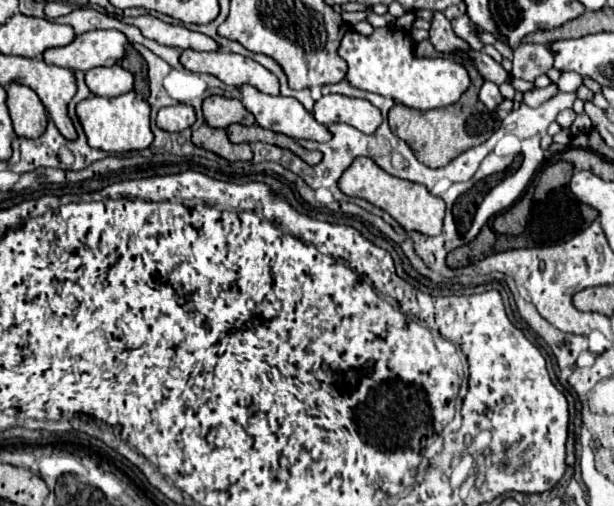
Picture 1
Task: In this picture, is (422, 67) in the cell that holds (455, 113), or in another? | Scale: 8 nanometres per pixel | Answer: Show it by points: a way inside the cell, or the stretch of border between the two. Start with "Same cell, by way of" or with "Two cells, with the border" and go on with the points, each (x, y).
Two cells, with the border (395, 103), (404, 104), (408, 108), (423, 111), (454, 104), (470, 86), (470, 77), (464, 65)

